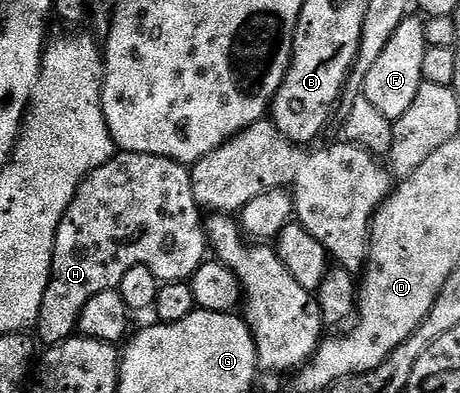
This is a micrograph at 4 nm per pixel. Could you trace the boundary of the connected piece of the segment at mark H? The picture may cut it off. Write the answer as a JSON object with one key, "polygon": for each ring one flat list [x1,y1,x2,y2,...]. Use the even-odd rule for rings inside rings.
{"polygon":[[118,152,108,164,96,168,79,184,72,204,68,204,58,225,50,283,44,292,44,300,40,300,36,333,37,341,42,341,43,347,49,348,75,337,84,304,88,304,92,296,100,296,100,292,116,290,120,280,124,280,124,275,132,272,132,268,146,266,158,277,159,283,189,282,196,268,207,261,204,211,196,204,190,171,191,167,164,156]]}

